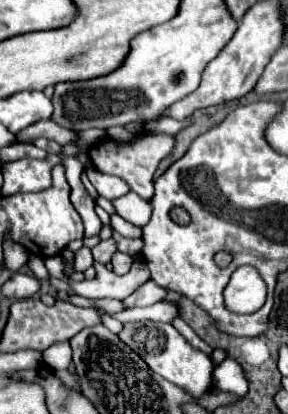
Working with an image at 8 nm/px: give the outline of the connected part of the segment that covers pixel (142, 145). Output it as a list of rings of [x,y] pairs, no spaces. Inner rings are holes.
[[[164,133],[140,135],[132,145],[120,145],[116,141],[112,141],[110,137],[106,137],[104,141],[96,143],[90,149],[90,159],[92,159],[92,165],[96,169],[100,169],[102,173],[122,177],[130,185],[130,191],[138,193],[142,199],[152,199],[154,171],[156,171],[160,159],[164,159],[170,153],[170,149],[172,149],[172,135],[164,135]]]

